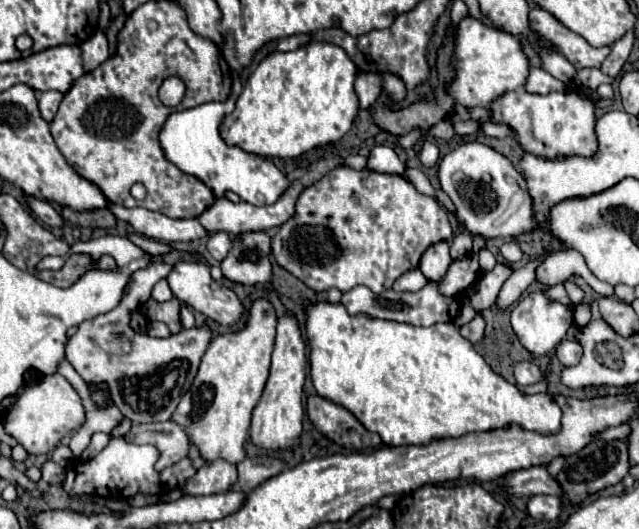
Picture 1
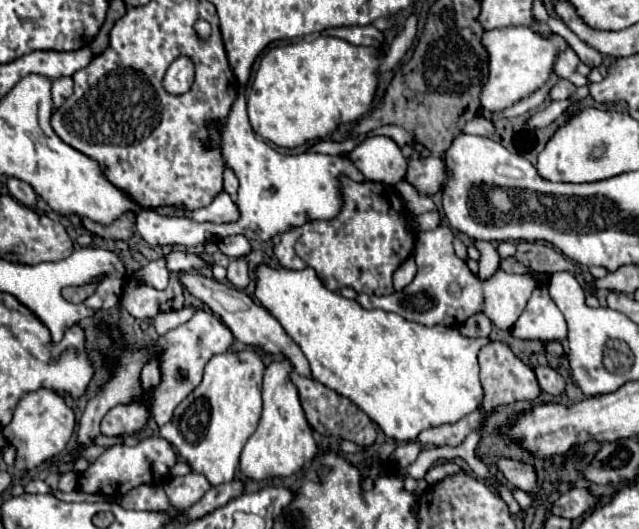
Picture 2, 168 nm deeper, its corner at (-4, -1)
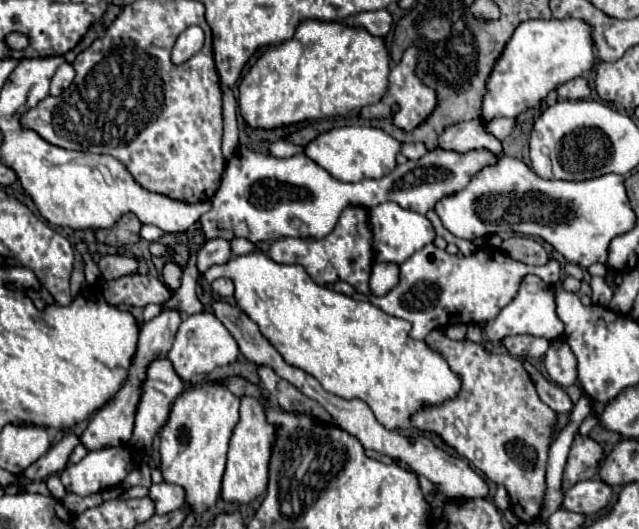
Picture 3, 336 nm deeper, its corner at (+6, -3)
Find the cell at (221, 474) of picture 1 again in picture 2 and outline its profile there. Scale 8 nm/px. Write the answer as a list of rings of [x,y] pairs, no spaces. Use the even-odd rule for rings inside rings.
[[[187,474],[187,476],[177,476],[177,478],[167,478],[163,484],[169,502],[175,510],[187,510],[191,504],[199,502],[203,492],[211,488],[205,476],[199,474]]]

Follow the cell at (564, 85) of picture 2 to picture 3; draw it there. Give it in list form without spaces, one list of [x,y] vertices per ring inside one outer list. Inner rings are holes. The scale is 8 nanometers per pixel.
[[[573,78],[565,84],[561,84],[557,90],[555,90],[561,98],[569,98],[569,100],[585,100],[589,98],[589,86],[587,86],[587,80],[583,78]]]

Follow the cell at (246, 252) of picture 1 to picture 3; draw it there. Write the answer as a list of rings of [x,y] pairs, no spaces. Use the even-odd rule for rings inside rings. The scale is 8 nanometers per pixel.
[[[217,278],[211,286],[221,298],[231,298],[233,296],[233,282],[229,278]]]

